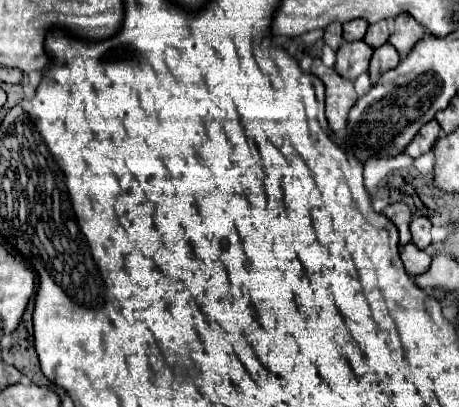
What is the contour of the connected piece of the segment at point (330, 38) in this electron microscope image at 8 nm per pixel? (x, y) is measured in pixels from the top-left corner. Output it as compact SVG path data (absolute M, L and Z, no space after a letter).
M334 22L334 24L330 24L330 26L326 28L326 32L324 32L324 44L330 46L332 50L338 50L340 42L342 42L342 24Z

